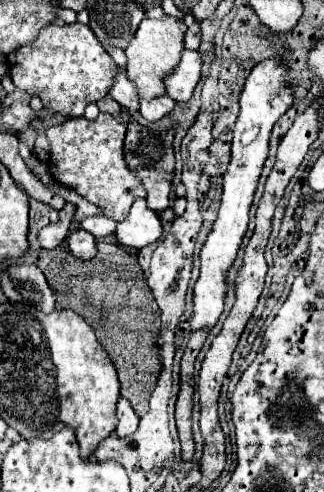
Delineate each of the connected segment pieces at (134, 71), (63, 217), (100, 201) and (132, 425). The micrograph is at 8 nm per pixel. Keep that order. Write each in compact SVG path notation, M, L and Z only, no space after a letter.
M170 15L162 21L156 21L150 17L142 19L132 43L126 49L126 55L128 55L126 75L132 83L136 83L138 95L142 99L150 101L150 99L156 99L166 93L164 79L166 79L166 75L170 75L176 69L176 65L180 61L180 53L184 49L184 33L186 33L186 23L180 19L174 19Z
M68 203L64 209L59 211L58 223L50 223L48 227L44 227L38 233L38 239L40 239L44 249L58 247L64 241L68 234L72 217L74 217L74 211L76 211L76 207L72 203Z
M100 113L92 121L86 117L68 119L46 129L46 137L50 141L48 169L56 183L74 189L78 195L98 205L102 213L114 221L124 221L132 203L138 197L146 197L146 189L140 177L128 169L124 159L124 135L126 125L118 123L118 119L114 119L110 113Z
M120 397L120 401L118 401L118 427L116 427L116 435L118 437L132 435L138 429L138 421L140 421L140 417L134 413L132 405L124 397Z

